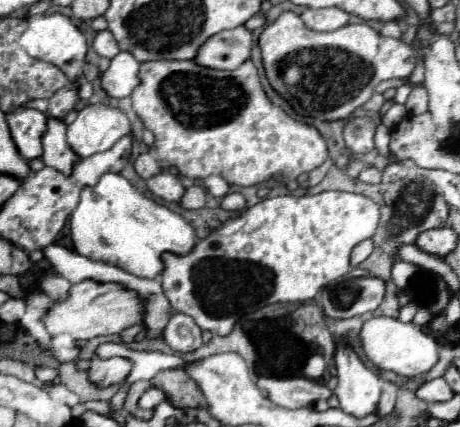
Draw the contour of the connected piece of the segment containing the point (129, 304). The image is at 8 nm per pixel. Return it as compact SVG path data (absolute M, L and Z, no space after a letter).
M83 280L71 286L65 302L55 302L51 306L51 310L45 314L45 326L53 336L67 332L75 340L91 340L97 336L119 334L125 328L139 324L143 316L145 316L145 300L141 300L135 290L129 290L115 282L101 284L95 280Z

